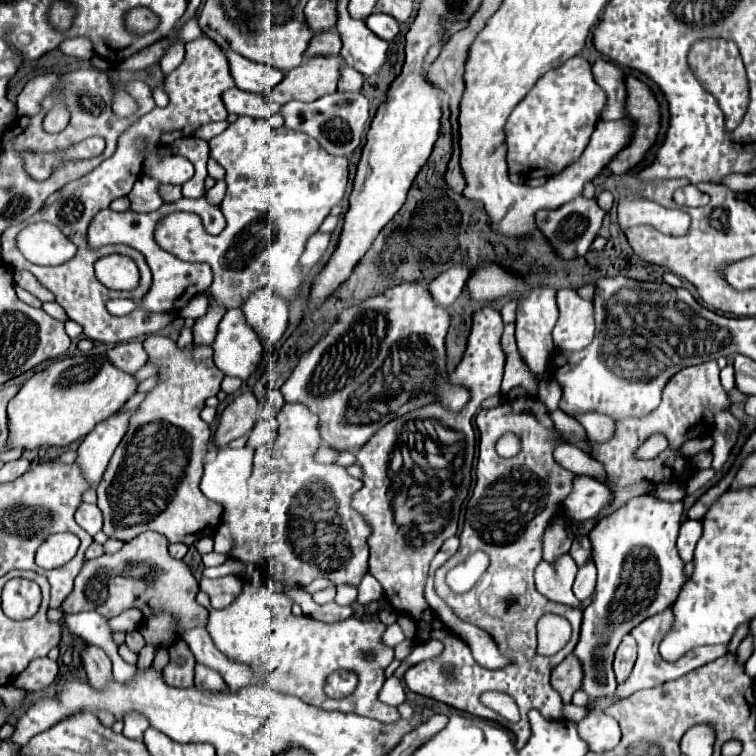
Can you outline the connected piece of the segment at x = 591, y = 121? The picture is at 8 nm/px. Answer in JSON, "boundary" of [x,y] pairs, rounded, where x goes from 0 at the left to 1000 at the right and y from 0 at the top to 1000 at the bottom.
{"boundary":[[[758,75],[747,81],[742,89],[724,94],[710,112],[697,123],[697,128],[679,144],[673,152],[668,176],[671,176],[671,216],[673,216],[673,229],[687,229],[694,237],[700,234],[729,234],[745,226],[753,216],[766,210],[771,202],[787,163],[792,160],[792,149],[800,142],[800,123],[798,118],[784,107],[782,99],[782,86],[771,75]]]}

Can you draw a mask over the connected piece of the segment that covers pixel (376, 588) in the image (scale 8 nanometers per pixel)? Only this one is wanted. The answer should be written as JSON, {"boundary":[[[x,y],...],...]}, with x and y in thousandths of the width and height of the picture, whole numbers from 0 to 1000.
{"boundary":[[[485,758],[485,761],[480,763],[480,769],[478,769],[478,774],[475,774],[475,790],[472,790],[472,795],[480,798],[480,800],[485,800],[485,798],[491,798],[491,795],[504,792],[504,787],[507,787],[504,774],[499,771],[499,766],[496,766],[491,758]]]}

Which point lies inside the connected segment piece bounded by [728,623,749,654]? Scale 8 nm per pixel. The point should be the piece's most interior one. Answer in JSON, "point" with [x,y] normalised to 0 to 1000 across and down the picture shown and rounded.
{"point":[980,837]}

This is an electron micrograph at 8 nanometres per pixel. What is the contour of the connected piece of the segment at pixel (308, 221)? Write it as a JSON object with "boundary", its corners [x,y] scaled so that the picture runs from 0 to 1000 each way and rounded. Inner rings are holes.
{"boundary":[[[316,155],[292,179],[276,187],[279,208],[300,226],[300,255],[306,255],[306,298],[290,311],[255,308],[253,292],[245,292],[245,282],[218,284],[205,303],[205,319],[213,329],[229,335],[239,345],[274,348],[282,356],[282,377],[276,380],[279,403],[295,409],[319,406],[332,388],[348,380],[361,380],[372,398],[380,403],[396,393],[396,380],[403,372],[406,356],[396,348],[409,311],[414,311],[438,276],[454,263],[459,247],[459,210],[440,208],[430,202],[419,187],[403,181],[401,176],[388,176],[382,171],[358,171],[353,157]]]}

